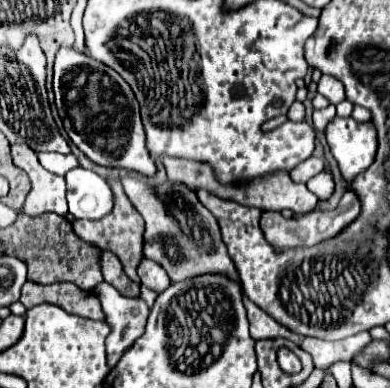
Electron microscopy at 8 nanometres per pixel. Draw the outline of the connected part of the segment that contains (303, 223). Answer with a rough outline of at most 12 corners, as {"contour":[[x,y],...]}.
{"contour":[[355,190],[335,210],[283,218],[261,212],[261,230],[277,250],[313,246],[351,224]]}

